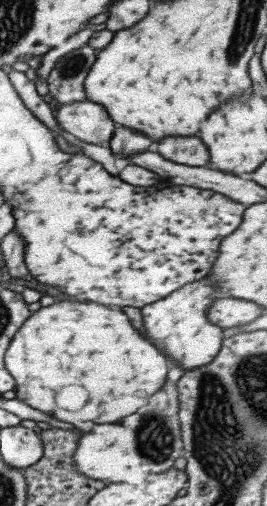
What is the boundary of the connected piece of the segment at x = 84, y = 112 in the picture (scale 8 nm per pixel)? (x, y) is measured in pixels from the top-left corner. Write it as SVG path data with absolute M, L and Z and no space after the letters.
M87 99L62 105L58 125L85 143L110 141L116 125L103 104Z

